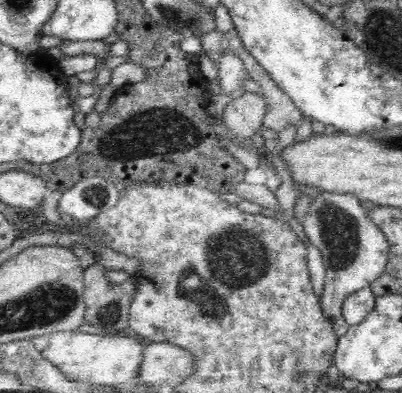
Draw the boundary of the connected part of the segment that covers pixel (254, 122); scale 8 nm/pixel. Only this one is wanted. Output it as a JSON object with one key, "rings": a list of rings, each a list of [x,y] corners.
{"rings":[[[244,91],[239,98],[232,99],[224,109],[223,122],[231,132],[234,133],[235,140],[250,140],[252,136],[262,126],[263,118],[266,112],[266,99],[258,92]]]}

